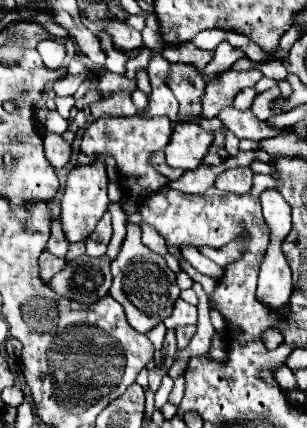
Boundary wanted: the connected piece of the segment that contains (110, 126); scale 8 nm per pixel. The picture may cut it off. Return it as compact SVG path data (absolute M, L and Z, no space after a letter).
M103 116L101 120L95 120L89 124L89 128L83 134L81 150L85 154L97 154L97 156L113 156L119 164L121 174L121 192L135 194L135 196L149 196L159 192L163 186L167 186L167 178L155 172L155 168L149 166L149 156L157 150L163 150L169 142L173 128L171 120L167 116L157 118L145 118L145 116L129 116L129 118L113 118Z

